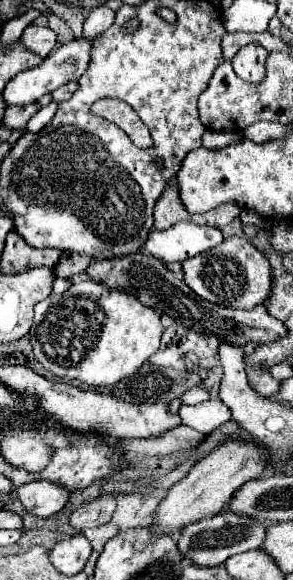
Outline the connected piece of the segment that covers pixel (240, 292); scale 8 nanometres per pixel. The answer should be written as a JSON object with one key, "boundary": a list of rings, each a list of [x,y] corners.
{"boundary":[[[231,236],[225,238],[223,244],[211,248],[195,258],[183,262],[185,284],[203,300],[227,306],[227,308],[243,308],[251,310],[253,306],[267,300],[271,292],[271,266],[267,258],[251,244],[249,238]]]}

